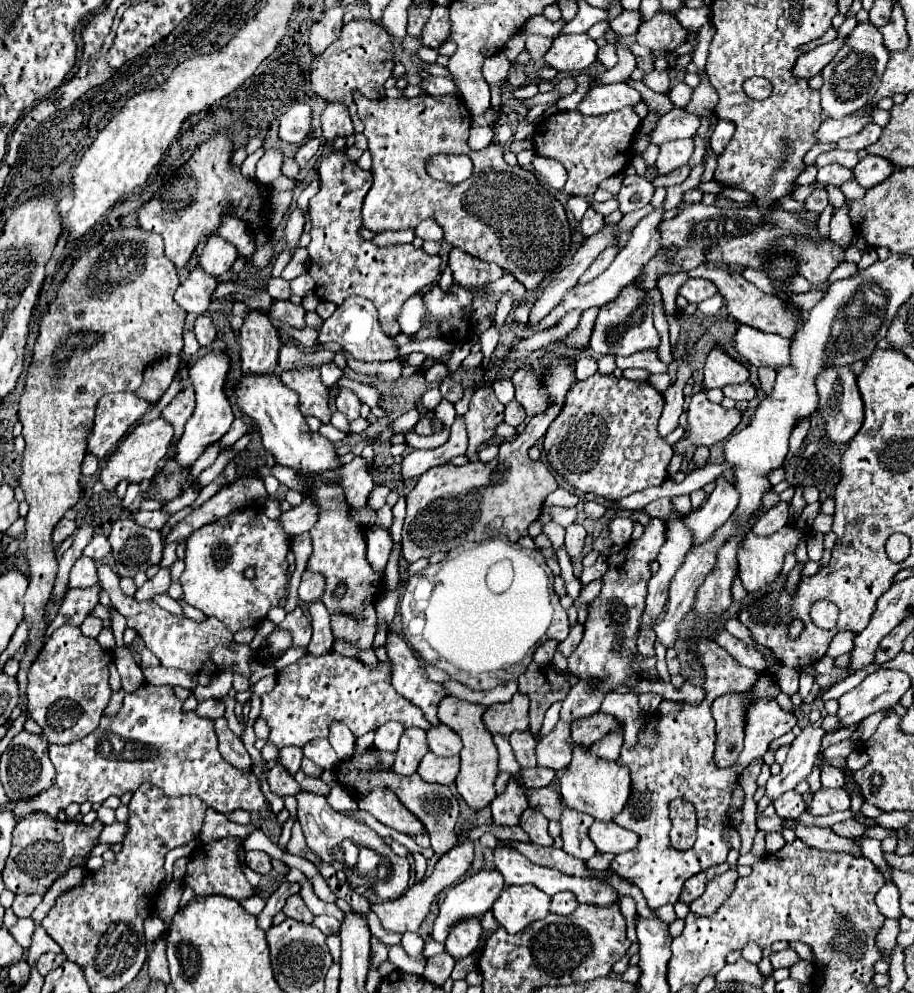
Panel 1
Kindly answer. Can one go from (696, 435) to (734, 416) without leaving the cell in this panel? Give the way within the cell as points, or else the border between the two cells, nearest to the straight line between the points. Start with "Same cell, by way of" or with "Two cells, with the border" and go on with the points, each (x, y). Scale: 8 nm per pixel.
Same cell, by way of (716, 429)

